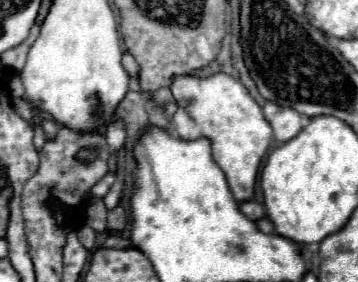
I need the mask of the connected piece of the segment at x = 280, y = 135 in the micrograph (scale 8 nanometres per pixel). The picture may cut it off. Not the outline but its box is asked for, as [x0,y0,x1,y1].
[264,101,304,141]

